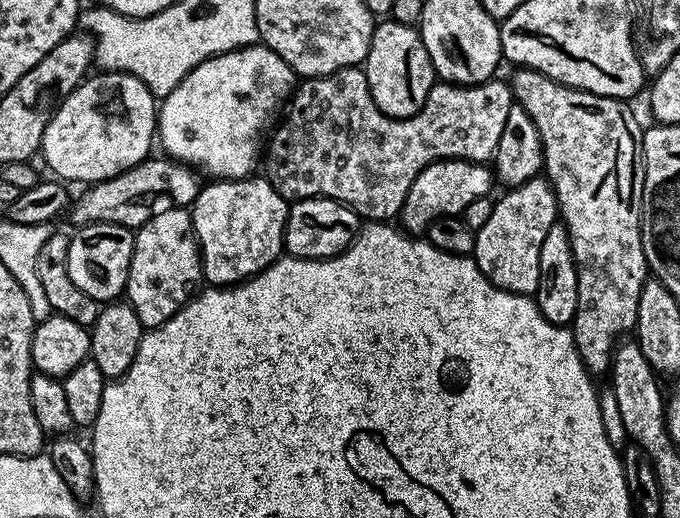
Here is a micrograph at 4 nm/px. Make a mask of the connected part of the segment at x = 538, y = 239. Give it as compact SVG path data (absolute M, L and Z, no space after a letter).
M537 178L509 188L503 193L501 200L497 199L492 205L489 220L476 229L476 241L471 257L476 265L486 274L486 278L494 286L512 292L516 296L532 296L538 290L538 250L542 250L542 241L550 231L550 226L558 222L556 195L547 179Z

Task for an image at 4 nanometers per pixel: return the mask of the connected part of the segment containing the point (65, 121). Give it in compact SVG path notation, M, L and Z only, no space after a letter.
M101 71L96 75L100 76L89 75L84 83L61 100L40 143L51 175L64 182L77 180L80 186L109 180L149 159L151 152L148 151L151 150L152 144L154 148L154 137L158 132L158 100L141 80L128 72Z

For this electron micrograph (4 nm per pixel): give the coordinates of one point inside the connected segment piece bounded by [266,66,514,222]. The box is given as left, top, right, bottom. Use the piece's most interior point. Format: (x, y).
(334, 142)

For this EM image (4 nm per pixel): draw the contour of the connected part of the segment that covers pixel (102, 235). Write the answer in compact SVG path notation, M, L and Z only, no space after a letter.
M98 222L77 227L75 231L71 233L68 251L68 269L74 286L97 302L112 302L123 297L128 287L130 258L136 241L133 229Z

